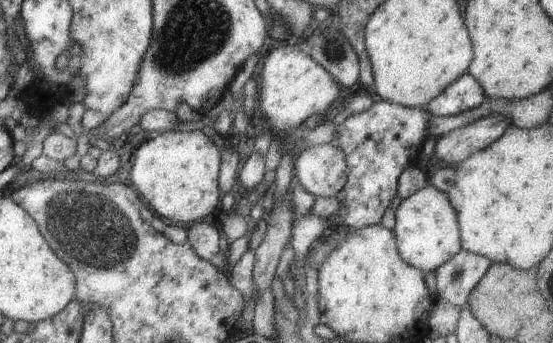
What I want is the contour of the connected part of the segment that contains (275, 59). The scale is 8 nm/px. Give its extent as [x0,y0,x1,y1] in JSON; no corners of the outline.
[258,42,340,135]

